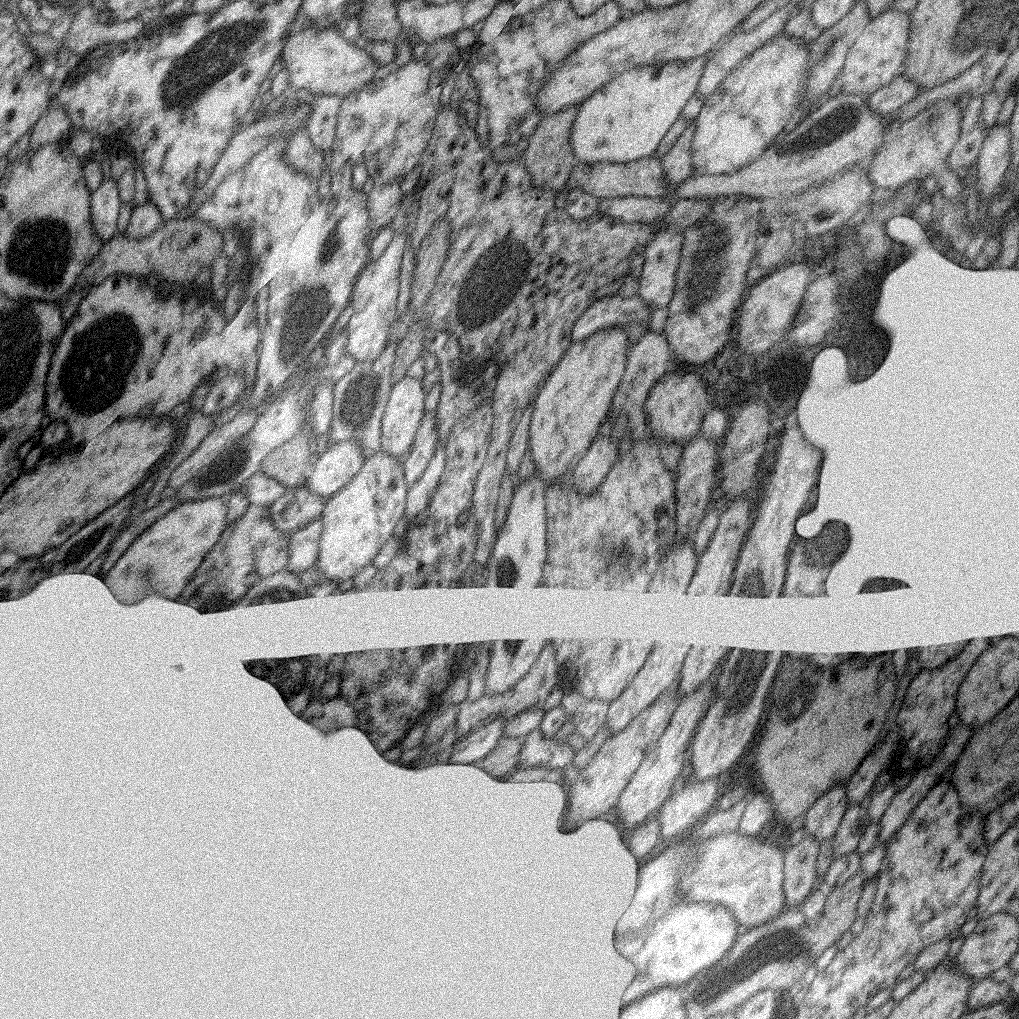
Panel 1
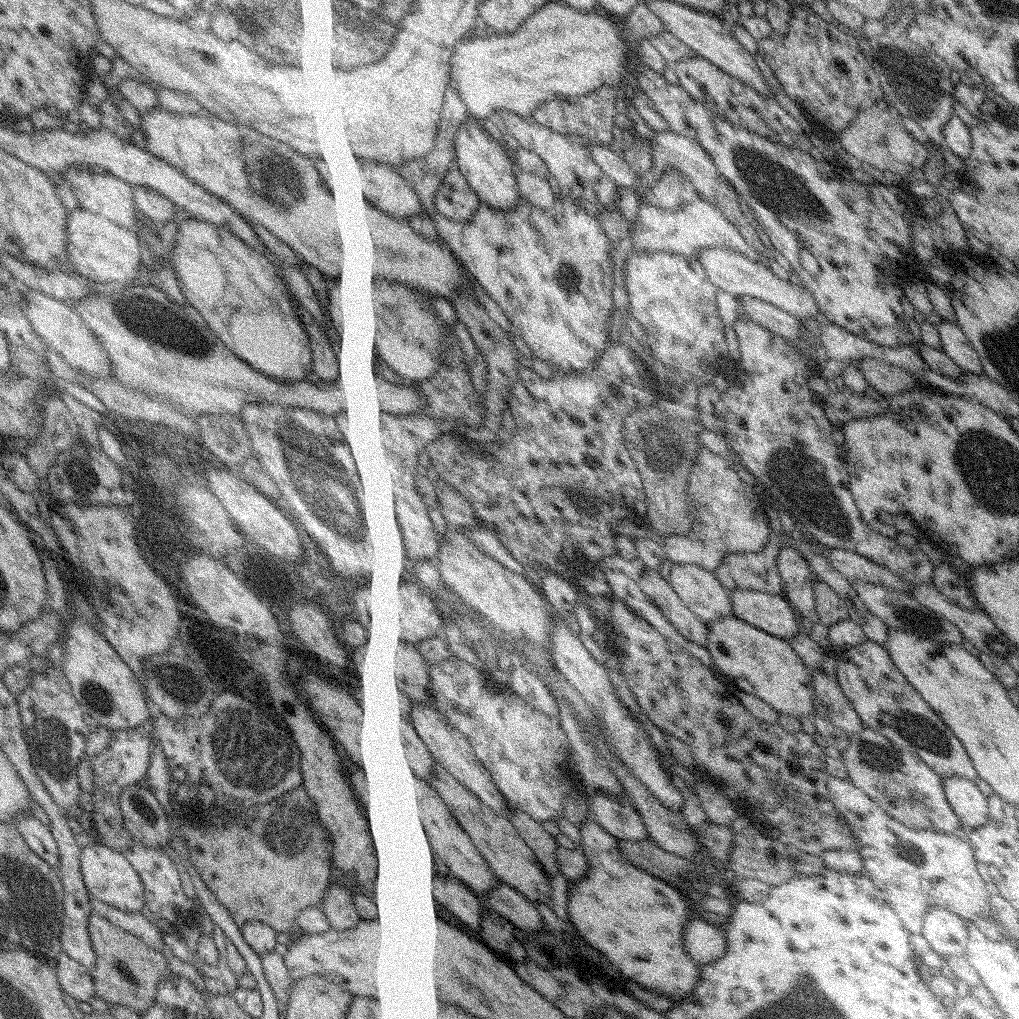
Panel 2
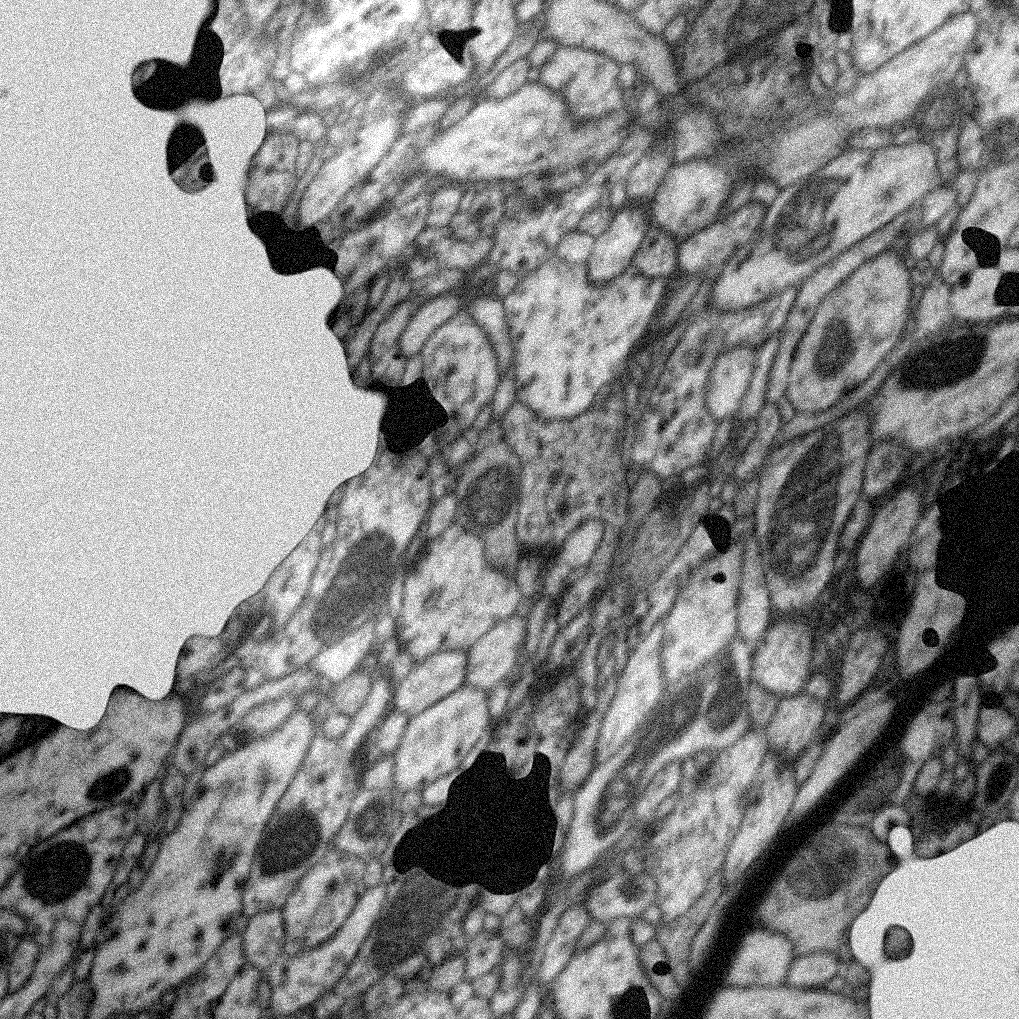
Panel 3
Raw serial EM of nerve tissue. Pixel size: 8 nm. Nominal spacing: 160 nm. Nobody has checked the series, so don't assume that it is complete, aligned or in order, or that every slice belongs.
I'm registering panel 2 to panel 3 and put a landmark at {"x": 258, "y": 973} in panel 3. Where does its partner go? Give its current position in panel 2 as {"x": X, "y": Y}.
{"x": 979, "y": 841}

